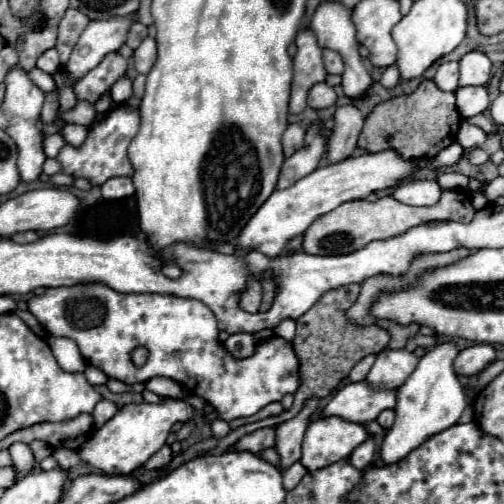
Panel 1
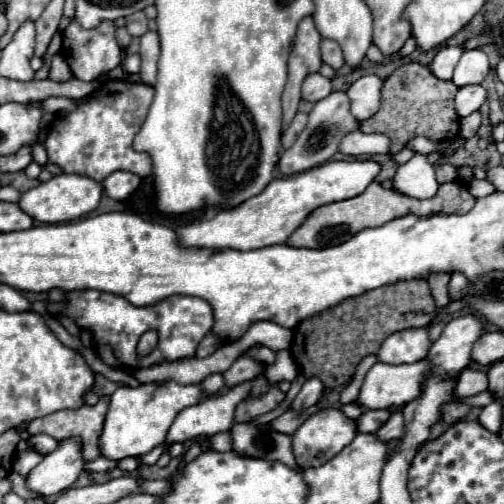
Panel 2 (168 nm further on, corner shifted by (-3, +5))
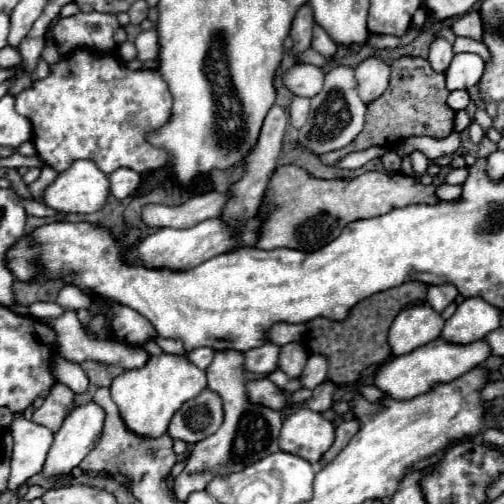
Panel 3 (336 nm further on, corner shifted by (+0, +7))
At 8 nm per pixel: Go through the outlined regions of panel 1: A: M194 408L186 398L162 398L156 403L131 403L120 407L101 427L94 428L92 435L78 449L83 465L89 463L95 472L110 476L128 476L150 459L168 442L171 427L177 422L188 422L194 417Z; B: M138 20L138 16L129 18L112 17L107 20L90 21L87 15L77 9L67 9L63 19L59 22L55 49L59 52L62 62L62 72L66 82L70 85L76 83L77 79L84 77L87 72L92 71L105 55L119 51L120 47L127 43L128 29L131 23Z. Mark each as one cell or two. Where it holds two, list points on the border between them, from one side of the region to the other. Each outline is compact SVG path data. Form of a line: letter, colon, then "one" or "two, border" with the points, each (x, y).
A: one
B: two, border (90, 22), (80, 32), (68, 61), (62, 66)

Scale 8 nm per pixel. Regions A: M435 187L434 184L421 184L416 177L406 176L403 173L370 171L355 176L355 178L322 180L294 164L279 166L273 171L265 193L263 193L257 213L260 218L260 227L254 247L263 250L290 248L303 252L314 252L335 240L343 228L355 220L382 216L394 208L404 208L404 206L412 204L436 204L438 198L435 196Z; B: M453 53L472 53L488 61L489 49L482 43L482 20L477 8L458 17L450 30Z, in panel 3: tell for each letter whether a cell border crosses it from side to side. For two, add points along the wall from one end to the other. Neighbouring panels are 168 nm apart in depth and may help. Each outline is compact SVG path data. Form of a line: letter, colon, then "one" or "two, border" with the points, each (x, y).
A: one
B: two, border (453, 37), (456, 35), (471, 37), (481, 42)

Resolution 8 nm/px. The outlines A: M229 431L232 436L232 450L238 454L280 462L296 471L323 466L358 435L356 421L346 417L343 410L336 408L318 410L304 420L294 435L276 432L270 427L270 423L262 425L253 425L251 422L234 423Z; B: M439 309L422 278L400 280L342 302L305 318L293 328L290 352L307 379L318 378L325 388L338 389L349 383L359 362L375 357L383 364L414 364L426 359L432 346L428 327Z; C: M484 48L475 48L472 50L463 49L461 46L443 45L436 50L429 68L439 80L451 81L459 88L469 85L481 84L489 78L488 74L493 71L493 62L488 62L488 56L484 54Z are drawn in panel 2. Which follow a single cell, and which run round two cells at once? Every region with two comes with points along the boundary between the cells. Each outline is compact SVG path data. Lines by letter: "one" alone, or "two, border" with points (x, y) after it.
A: two, border (291, 435), (291, 450), (295, 457), (295, 462), (302, 469)
B: two, border (427, 328), (408, 328), (392, 333), (379, 346), (375, 356)
C: two, border (463, 49), (461, 56), (453, 67), (451, 81)

